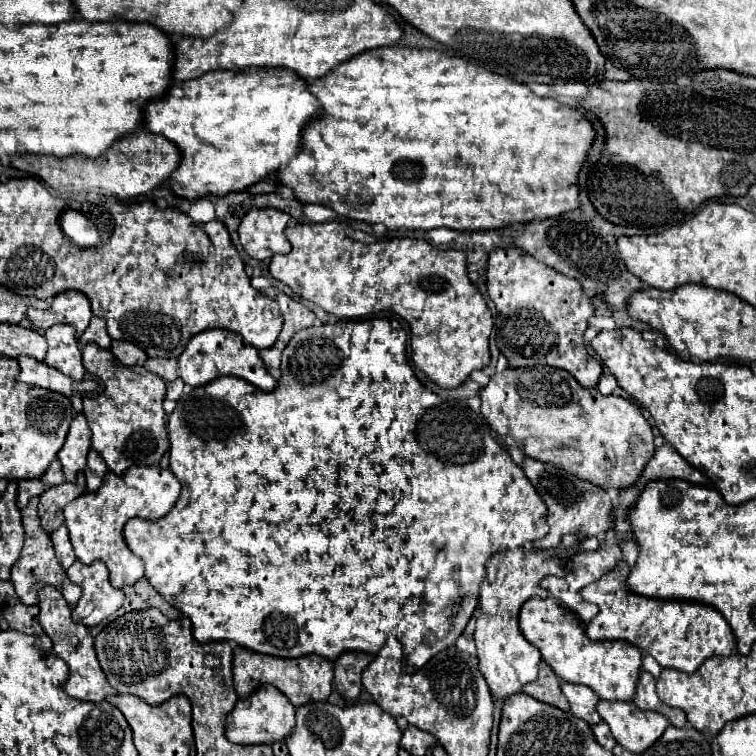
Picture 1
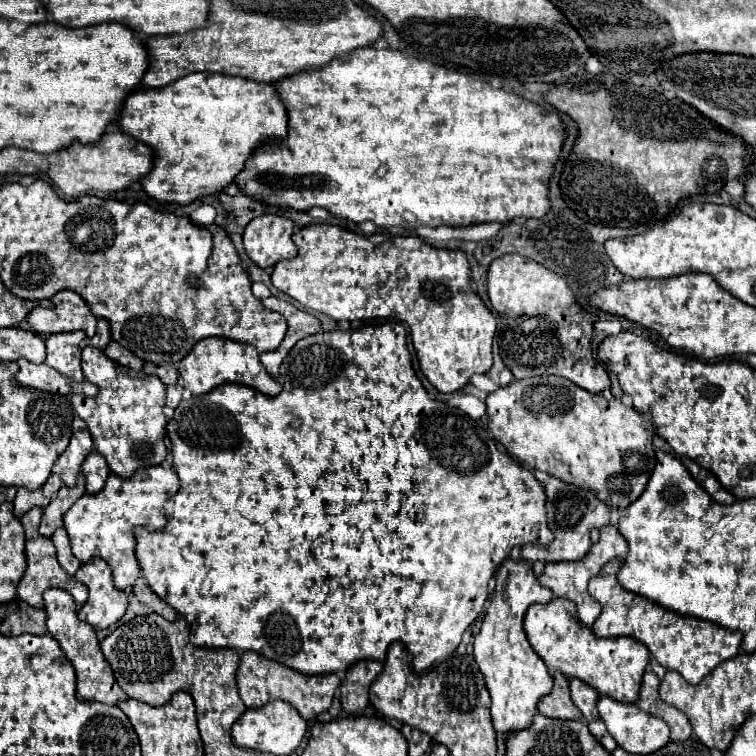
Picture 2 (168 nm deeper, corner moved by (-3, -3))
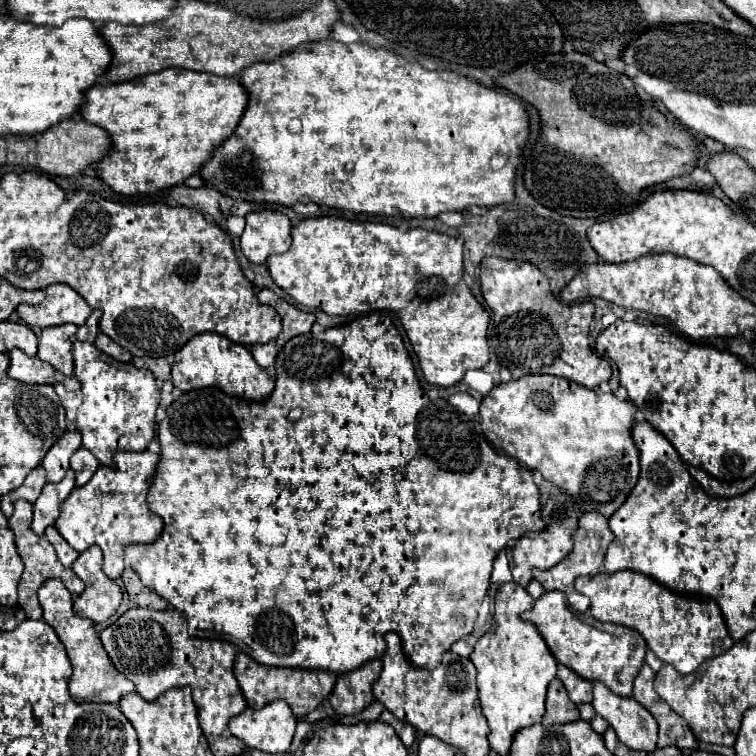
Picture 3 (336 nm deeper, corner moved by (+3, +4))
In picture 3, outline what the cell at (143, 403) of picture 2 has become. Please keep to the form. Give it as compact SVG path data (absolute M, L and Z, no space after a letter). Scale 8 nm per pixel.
M74 343L74 375L82 383L80 391L58 393L66 407L68 421L74 421L82 433L82 447L106 465L114 465L118 451L144 451L154 439L156 431L156 409L160 403L158 383L148 369L136 369L132 363L116 363L112 357L96 349L92 343Z

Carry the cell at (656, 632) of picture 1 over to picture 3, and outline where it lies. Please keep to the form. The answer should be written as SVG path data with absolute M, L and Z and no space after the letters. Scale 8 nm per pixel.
M602 571L598 575L584 575L576 579L576 591L590 599L590 613L596 621L636 629L662 663L672 665L684 675L734 645L724 615L714 601L672 593L650 577L642 577L642 573L620 571L612 575Z

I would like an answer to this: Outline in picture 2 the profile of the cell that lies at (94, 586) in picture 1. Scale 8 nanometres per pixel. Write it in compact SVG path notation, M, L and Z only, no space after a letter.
M102 558L82 564L74 578L86 584L90 590L88 602L78 610L78 618L82 622L96 630L104 630L124 616L128 608L128 596L126 592L114 588L110 566Z

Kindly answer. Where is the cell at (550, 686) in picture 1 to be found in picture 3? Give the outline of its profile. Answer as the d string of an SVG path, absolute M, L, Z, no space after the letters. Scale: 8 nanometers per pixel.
M554 677L548 685L548 695L546 695L546 715L542 719L542 725L554 725L554 723L568 723L580 719L578 707L570 701L562 681Z

